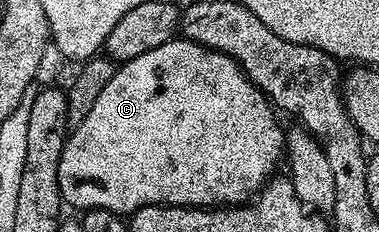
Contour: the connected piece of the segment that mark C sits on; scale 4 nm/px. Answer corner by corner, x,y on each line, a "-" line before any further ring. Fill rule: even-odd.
174,38
170,42
166,42
162,46
157,46
154,50
146,50
146,54
138,54
138,58
130,58
123,61
117,67
114,78
110,78
110,82
106,82
106,86
102,89
102,94
98,94
98,102
94,102
94,106
90,106
90,114
86,114
86,118
82,118
80,124
75,125
68,133
68,139
64,142
64,149
62,150
62,158
58,162
58,186
60,187
60,199
65,205
73,204
74,207
80,208
79,210
87,210
89,208
101,208
102,210
110,210
117,214
131,214
140,208
145,208
151,204
167,204
174,208
218,208
221,206
239,206
245,202
251,201
253,197
259,193
260,189
268,183
272,172
276,168
276,163
281,163
282,157
286,152
286,132
280,124
276,121
277,113
274,111
273,105
270,103
267,96
255,88
250,82
248,75
242,71
239,64
236,64
226,54
222,54
213,48
207,48
201,44
196,44
193,40
186,40
183,38

